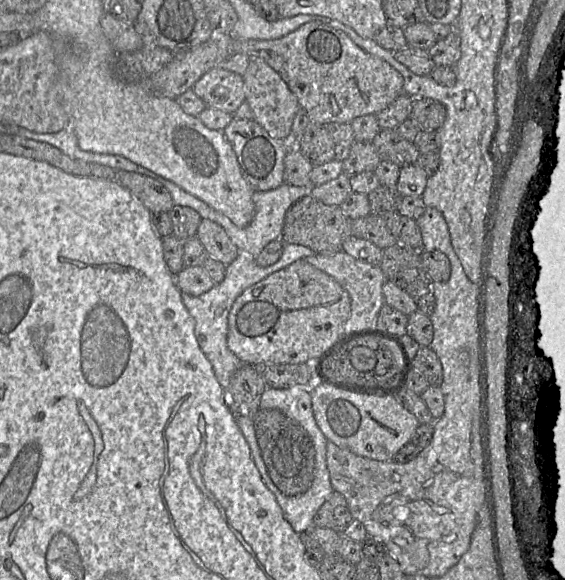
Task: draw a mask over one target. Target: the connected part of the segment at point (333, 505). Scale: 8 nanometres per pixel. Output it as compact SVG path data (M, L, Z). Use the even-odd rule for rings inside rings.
M333 491L313 518L313 527L329 528L342 532L352 520L345 498Z

